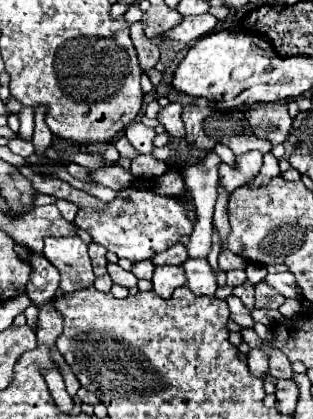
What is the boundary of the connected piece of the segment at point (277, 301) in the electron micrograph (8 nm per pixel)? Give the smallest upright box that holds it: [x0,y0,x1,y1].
[255,282,285,310]

